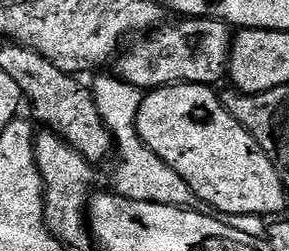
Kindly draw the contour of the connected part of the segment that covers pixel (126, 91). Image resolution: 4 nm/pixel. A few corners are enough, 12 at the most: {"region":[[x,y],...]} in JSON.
{"region":[[113,73],[91,83],[113,134],[116,194],[213,215],[139,137],[143,92]]}

